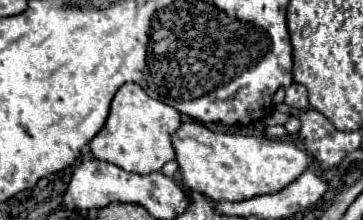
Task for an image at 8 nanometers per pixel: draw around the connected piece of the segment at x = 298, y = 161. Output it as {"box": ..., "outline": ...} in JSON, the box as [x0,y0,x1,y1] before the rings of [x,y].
{"box":[171,121,311,201],"outline":[[[197,121],[181,123],[171,141],[175,147],[175,161],[179,165],[179,179],[183,185],[215,201],[243,201],[281,191],[311,163],[307,153],[289,141],[255,135],[215,133]]]}

